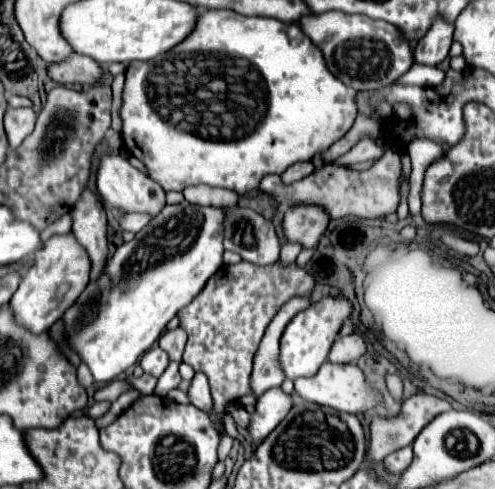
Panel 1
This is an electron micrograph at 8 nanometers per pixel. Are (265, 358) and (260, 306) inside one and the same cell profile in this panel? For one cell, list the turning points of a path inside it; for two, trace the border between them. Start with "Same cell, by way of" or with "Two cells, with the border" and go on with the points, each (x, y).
Two cells, with the border (253, 395), (250, 383), (253, 360), (267, 326), (275, 317), (275, 314), (277, 314), (279, 308), (282, 308), (291, 298), (310, 297)

